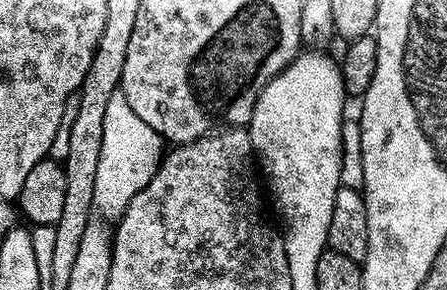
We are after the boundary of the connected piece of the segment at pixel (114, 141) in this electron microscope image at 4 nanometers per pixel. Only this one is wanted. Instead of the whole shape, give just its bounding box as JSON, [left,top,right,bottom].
[93,89,163,221]

